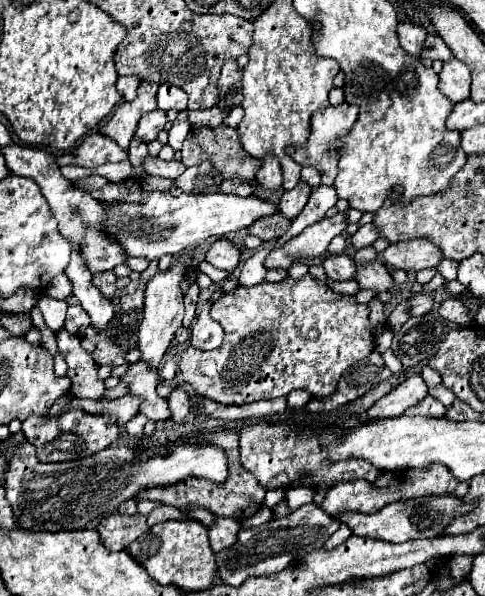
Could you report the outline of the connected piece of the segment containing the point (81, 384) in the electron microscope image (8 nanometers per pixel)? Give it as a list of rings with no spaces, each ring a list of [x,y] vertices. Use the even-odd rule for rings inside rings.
[[[65,327],[55,331],[59,353],[69,365],[67,377],[71,379],[71,389],[75,397],[89,397],[99,399],[105,391],[103,381],[97,379],[97,367],[93,359],[87,355],[87,351],[81,347],[81,337],[69,333]]]

